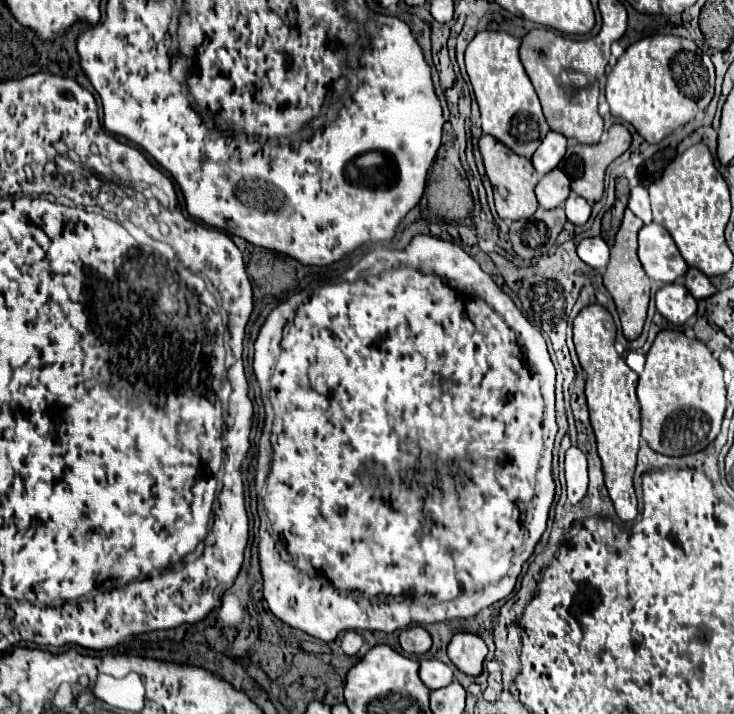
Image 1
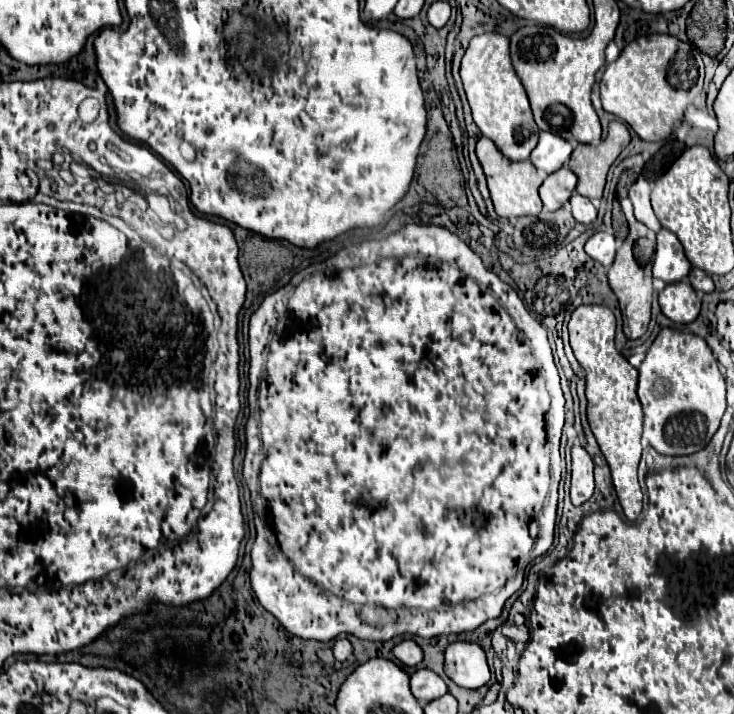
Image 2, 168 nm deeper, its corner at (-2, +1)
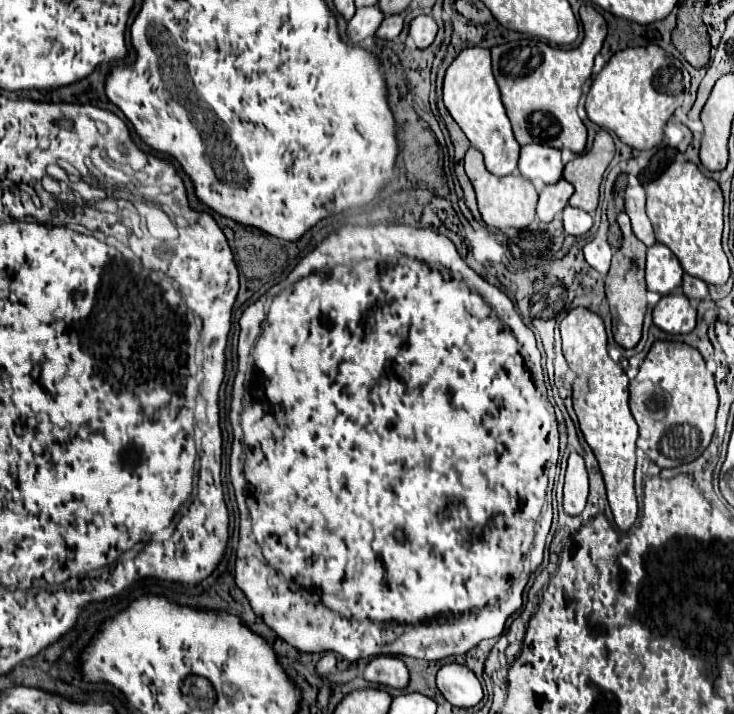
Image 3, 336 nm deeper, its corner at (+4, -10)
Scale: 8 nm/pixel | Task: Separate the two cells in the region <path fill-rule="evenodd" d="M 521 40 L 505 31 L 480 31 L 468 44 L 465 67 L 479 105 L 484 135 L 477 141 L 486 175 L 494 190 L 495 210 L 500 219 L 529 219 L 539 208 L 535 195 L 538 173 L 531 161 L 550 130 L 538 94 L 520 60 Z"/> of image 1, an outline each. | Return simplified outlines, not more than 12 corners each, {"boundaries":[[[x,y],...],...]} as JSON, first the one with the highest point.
{"boundaries":[[[480,31],[465,67],[481,129],[527,159],[550,130],[521,40]],[[493,135],[477,144],[498,217],[532,217],[540,206],[531,159]]]}

